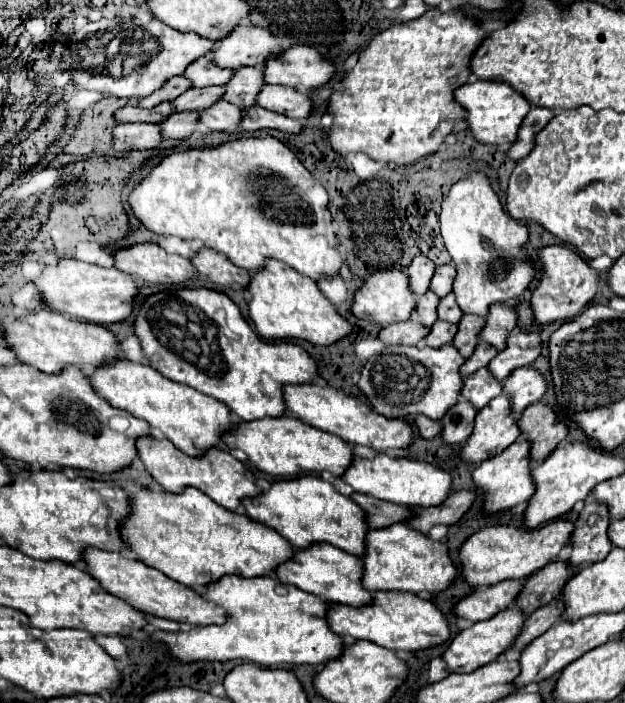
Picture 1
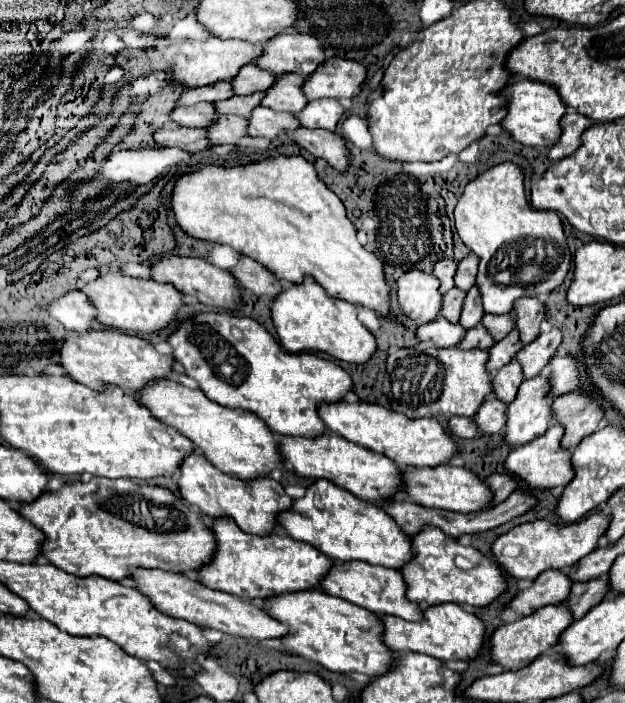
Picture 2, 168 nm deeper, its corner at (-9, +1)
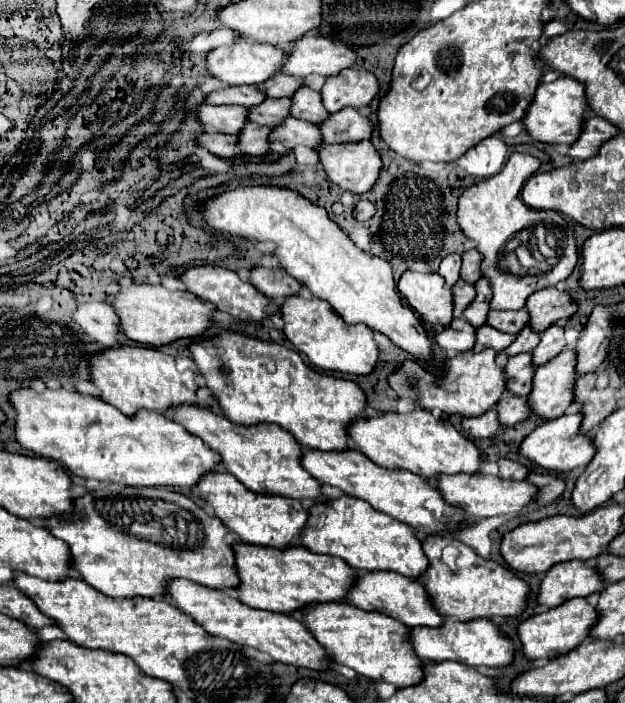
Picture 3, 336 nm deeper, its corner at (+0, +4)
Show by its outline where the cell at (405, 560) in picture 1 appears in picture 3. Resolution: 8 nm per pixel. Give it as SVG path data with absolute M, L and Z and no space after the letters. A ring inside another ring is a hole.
M427 535L421 543L429 559L429 569L419 577L419 581L423 587L427 587L427 597L435 601L435 607L439 609L439 613L445 615L445 619L453 617L459 621L469 621L479 617L489 619L495 615L515 617L525 609L529 587L523 579L515 577L507 567L491 559L481 559L461 541L447 539L443 535ZM445 545L453 545L459 549L459 573L453 573L445 563L441 563L441 551Z

